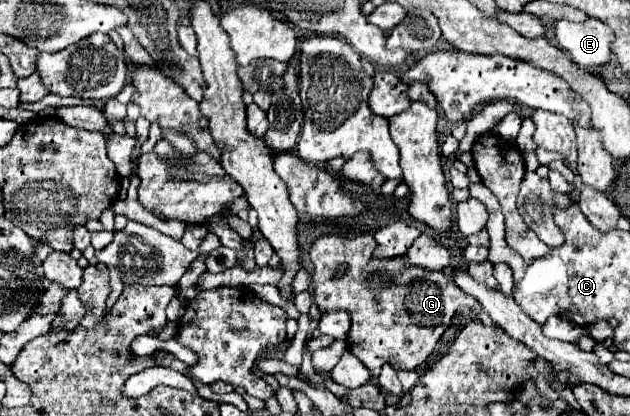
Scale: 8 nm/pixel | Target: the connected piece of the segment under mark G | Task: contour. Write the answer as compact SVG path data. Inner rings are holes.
M370 232L354 238L326 234L316 238L310 248L316 306L320 312L344 310L350 314L352 324L346 344L374 378L380 376L384 364L390 364L394 370L416 370L434 352L458 306L470 306L478 313L482 308L446 272L406 266L406 256L374 258L376 248L378 244ZM342 266L346 270L338 274L336 270Z

